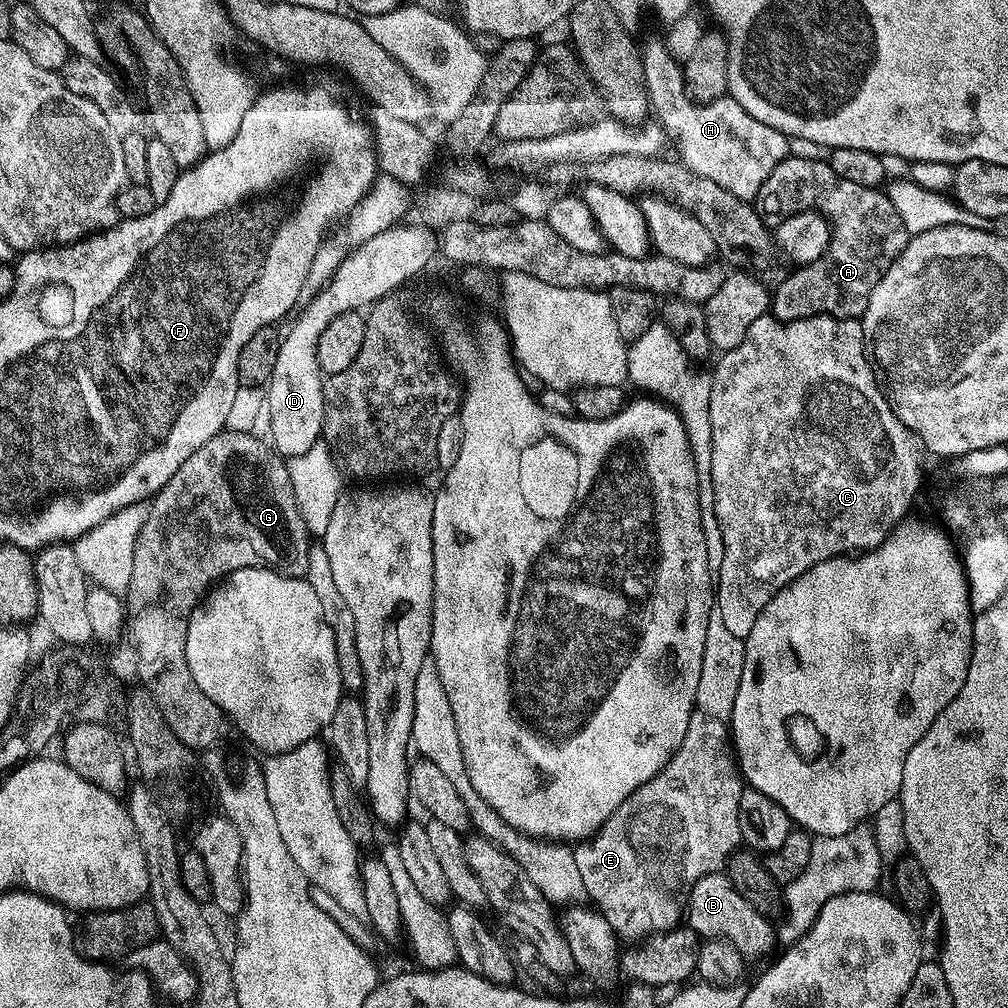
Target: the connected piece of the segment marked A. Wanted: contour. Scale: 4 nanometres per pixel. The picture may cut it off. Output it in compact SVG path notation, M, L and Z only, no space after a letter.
M790 154L774 170L758 190L754 207L762 216L764 213L777 216L780 212L789 212L791 216L798 212L818 212L830 225L828 246L817 260L797 267L770 296L771 313L778 320L797 320L803 316L837 316L839 320L854 320L863 317L870 294L874 290L884 272L892 265L898 253L908 245L910 233L898 218L898 210L894 210L894 202L890 202L887 191L870 186L858 186L858 182L850 182L838 175L823 159L807 160L804 156Z

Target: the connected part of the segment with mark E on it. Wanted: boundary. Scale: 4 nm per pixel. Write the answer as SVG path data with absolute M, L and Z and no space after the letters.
M699 710L693 711L690 718L690 726L686 726L686 734L682 738L682 742L678 746L676 753L666 762L666 766L662 766L662 770L658 774L654 774L654 778L650 778L650 782L638 786L638 790L634 790L634 794L630 798L626 798L606 818L604 824L600 825L600 829L596 831L595 836L575 845L574 851L576 861L578 862L578 870L582 874L582 886L586 886L588 900L604 915L606 922L610 922L610 926L617 937L624 939L625 936L625 941L636 942L641 938L647 938L653 934L671 932L673 928L681 923L682 913L686 908L686 893L691 884L706 874L721 871L727 865L729 856L741 847L742 821L740 818L740 796L744 793L745 787L745 781L740 774L740 765L736 763L730 739L729 725L725 721L714 718L705 712Z

